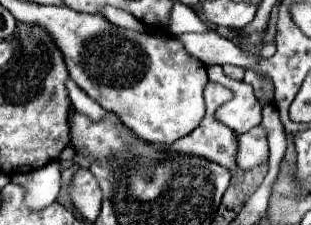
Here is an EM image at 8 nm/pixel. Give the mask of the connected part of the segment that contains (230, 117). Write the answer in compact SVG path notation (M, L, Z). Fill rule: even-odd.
M211 65L207 67L207 75L209 81L221 83L223 87L231 89L235 95L231 101L227 101L225 105L221 105L215 111L215 119L225 123L231 131L235 131L235 135L243 135L245 131L249 131L251 127L261 123L261 105L257 101L257 97L251 91L251 85L243 83L243 81L233 81L229 79L219 65Z

